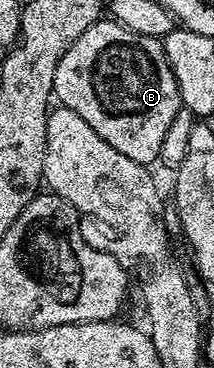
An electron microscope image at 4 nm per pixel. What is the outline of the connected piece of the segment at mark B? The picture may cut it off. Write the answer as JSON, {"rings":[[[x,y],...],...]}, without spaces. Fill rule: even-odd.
{"rings":[[[101,17],[66,49],[58,61],[52,89],[59,106],[74,109],[106,145],[114,145],[130,161],[145,165],[159,160],[166,129],[182,106],[163,42],[134,33],[111,17]]]}

